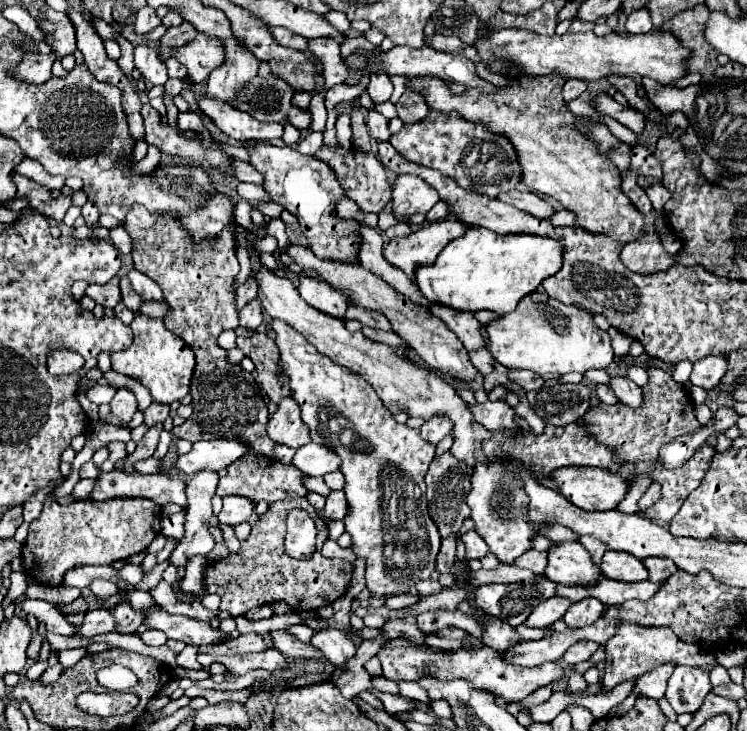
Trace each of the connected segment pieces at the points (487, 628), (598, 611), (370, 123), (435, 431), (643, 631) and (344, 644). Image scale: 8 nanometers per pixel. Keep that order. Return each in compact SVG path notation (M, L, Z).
M486 616L488 620L478 620L482 626L484 626L484 636L482 636L482 642L486 646L490 646L492 650L496 650L498 654L506 652L510 646L514 644L520 644L522 638L516 634L516 630L506 624L506 622L500 622L496 620L494 616Z
M584 598L570 606L570 610L564 616L564 622L568 628L584 628L594 624L604 612L604 604L596 598Z
M370 112L368 114L366 126L370 130L370 136L376 138L376 140L390 140L390 136L392 136L390 130L388 130L388 120L378 112Z
M438 416L438 418L434 418L434 420L426 420L426 422L422 424L420 432L422 432L422 438L424 438L424 440L436 444L436 442L440 442L446 434L452 432L452 424L450 424L444 416Z
M620 624L616 636L606 644L606 668L604 668L604 690L612 690L620 682L636 680L654 668L674 662L676 666L690 666L690 668L704 668L710 672L718 662L712 652L706 652L698 644L682 642L670 628L644 628L636 624Z
M334 628L316 632L312 646L318 648L334 668L346 668L346 662L356 654L356 644L348 636L348 632Z

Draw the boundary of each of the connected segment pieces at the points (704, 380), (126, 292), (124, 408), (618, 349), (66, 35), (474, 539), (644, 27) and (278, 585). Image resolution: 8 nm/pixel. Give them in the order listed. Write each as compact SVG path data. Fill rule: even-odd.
M704 356L694 364L690 382L704 390L712 390L714 386L720 384L720 378L724 376L726 368L728 368L728 362L724 356Z
M126 276L120 278L120 290L122 290L122 302L132 310L132 312L138 312L140 304L142 304L142 298L130 288L130 280L126 280Z
M118 388L112 402L110 402L112 414L116 414L122 422L130 422L136 412L136 398L130 388Z
M610 328L608 334L612 336L612 348L614 348L614 354L616 354L616 356L628 354L628 350L630 350L630 346L632 346L632 340L630 340L626 334L618 332L616 328Z
M46 8L38 18L38 26L44 34L44 42L50 46L52 54L58 60L76 52L74 24L70 24L70 18L64 12Z
M470 530L470 532L466 532L466 534L460 534L460 538L462 538L464 546L466 546L466 558L468 558L468 560L472 560L472 558L478 558L478 560L480 560L482 556L488 554L486 542L484 542L482 536L478 536L474 530Z
M648 8L636 10L628 16L628 20L626 20L626 32L628 34L646 34L650 30L652 30L652 20L650 20Z
M306 498L274 502L252 526L252 532L240 544L238 554L230 552L226 560L206 564L204 582L202 582L204 592L218 594L222 598L220 612L230 614L232 618L242 616L256 606L272 604L272 602L286 602L294 612L312 612L322 606L328 606L346 594L346 588L348 588L352 572L354 572L354 562L346 562L346 560L338 560L338 558L324 558L320 554L320 548L324 546L326 540L328 540L328 526L318 516L318 512L310 506L310 502ZM294 508L308 512L310 518L316 520L318 550L308 560L290 558L290 556L286 556L286 550L284 550L286 516Z

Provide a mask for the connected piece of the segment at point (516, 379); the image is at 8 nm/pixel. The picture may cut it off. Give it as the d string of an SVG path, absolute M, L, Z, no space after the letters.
M510 370L510 372L508 372L508 378L510 378L514 384L518 384L522 390L526 390L526 392L538 390L538 388L542 388L542 384L544 384L542 376L538 376L536 372L514 372L514 370Z

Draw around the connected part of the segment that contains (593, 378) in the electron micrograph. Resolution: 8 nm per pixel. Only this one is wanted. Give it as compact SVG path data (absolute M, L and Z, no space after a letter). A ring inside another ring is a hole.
M590 370L584 374L584 378L596 386L596 384L604 384L604 386L610 386L610 376L604 372L604 370Z

